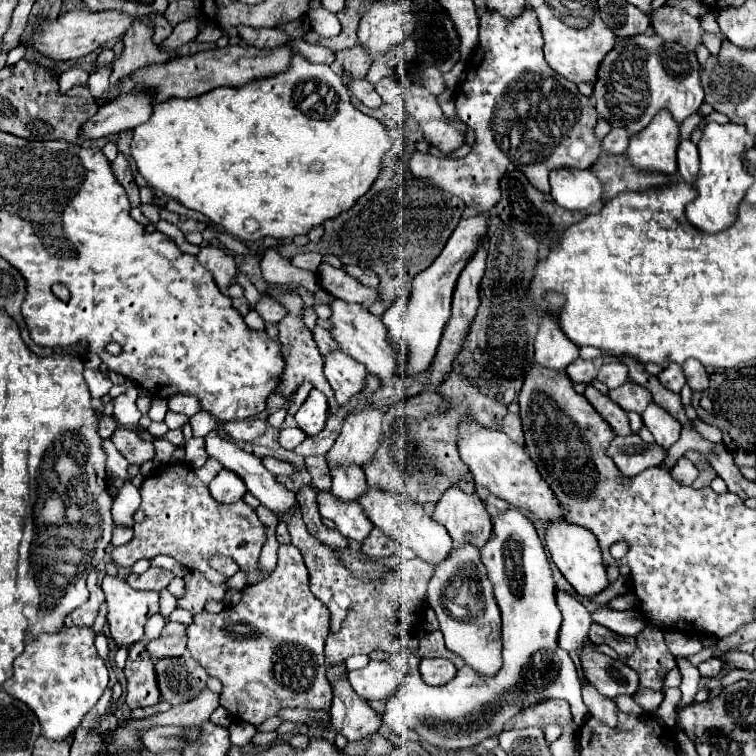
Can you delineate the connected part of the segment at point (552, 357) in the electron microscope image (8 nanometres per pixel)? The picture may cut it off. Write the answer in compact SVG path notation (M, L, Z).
M540 322L540 330L536 336L536 354L534 354L534 364L554 370L554 372L564 372L568 364L572 364L578 358L578 348L552 326L552 322Z

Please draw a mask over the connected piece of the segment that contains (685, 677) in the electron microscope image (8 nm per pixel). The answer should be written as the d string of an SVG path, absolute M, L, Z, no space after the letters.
M678 658L678 668L682 672L682 684L680 684L682 700L676 706L676 710L682 708L682 706L686 706L686 704L690 704L692 698L696 696L696 692L700 690L700 672L698 672L698 668L694 668L692 664L688 664L686 658Z

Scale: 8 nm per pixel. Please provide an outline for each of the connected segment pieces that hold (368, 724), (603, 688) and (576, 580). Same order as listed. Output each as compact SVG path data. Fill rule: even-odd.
M336 666L336 670L328 670L326 676L334 686L334 700L330 710L332 728L346 736L348 742L360 742L378 732L382 724L380 716L348 686L346 668Z
M592 646L584 648L582 668L586 680L610 700L620 694L634 694L638 690L638 674L628 664L594 652Z
M554 520L548 522L546 526L546 548L554 560L554 564L558 566L558 570L564 574L564 578L572 584L572 588L580 594L580 596L592 596L602 592L608 582L606 582L606 568L602 562L602 554L600 554L600 546L598 540L590 534L590 530L568 524L564 520Z

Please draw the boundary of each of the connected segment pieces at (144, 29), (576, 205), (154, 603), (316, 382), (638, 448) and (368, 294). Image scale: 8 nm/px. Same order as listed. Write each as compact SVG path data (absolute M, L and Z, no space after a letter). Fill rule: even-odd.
M136 22L122 38L124 50L120 58L114 62L114 70L110 74L110 84L120 86L124 78L134 74L136 70L148 66L148 64L166 64L174 60L174 56L158 50L158 46L152 42L152 28L146 24Z
M558 168L550 174L550 194L566 210L588 210L602 202L604 184L594 168Z
M104 576L102 590L106 594L110 634L120 646L138 642L144 636L146 620L160 610L158 592L134 590L116 576Z
M286 294L282 300L282 306L288 310L288 314L286 314L286 318L282 318L280 322L278 322L278 342L280 342L280 356L282 356L282 360L284 360L284 370L280 372L280 376L278 376L278 386L276 386L276 390L270 394L270 398L268 398L268 414L274 414L274 412L278 412L286 402L288 402L288 396L298 388L298 386L302 386L302 382L312 382L312 386L314 388L318 388L324 396L328 399L329 412L328 414L336 414L338 410L340 410L340 404L336 402L336 398L334 398L334 392L332 392L332 388L330 388L330 384L328 384L328 380L324 378L324 372L322 372L322 356L320 356L320 352L318 352L318 346L316 346L316 342L312 340L312 334L310 334L310 330L302 324L302 300L300 298L296 298L296 296L290 296L290 294Z
M630 434L626 438L614 438L608 456L616 462L622 476L632 478L650 466L660 466L666 458L666 450L656 442L648 444L642 442L638 434Z
M320 264L316 274L318 274L320 288L324 292L332 294L334 298L340 298L340 300L346 300L346 302L358 302L358 304L364 304L364 306L366 306L366 302L372 304L372 302L378 300L376 290L368 290L366 286L360 286L360 282L356 282L352 276L348 276L340 268Z

